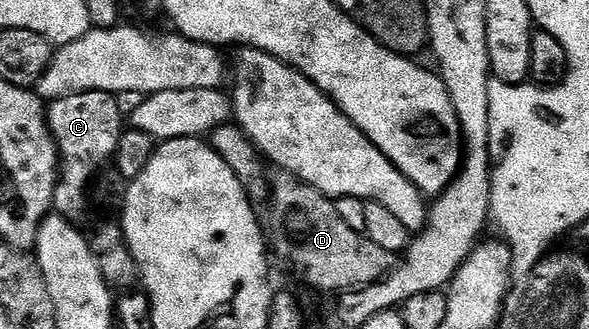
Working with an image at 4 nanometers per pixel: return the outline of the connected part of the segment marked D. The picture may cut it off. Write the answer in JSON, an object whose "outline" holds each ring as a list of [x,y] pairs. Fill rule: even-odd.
{"outline":[[[278,174],[275,180],[273,177],[269,204],[266,216],[264,212],[264,232],[269,247],[273,255],[275,252],[280,259],[287,260],[310,288],[333,294],[366,288],[389,276],[396,266],[395,253],[383,250],[363,233],[349,228],[340,214],[336,214],[331,197],[317,192],[293,174]]]}

